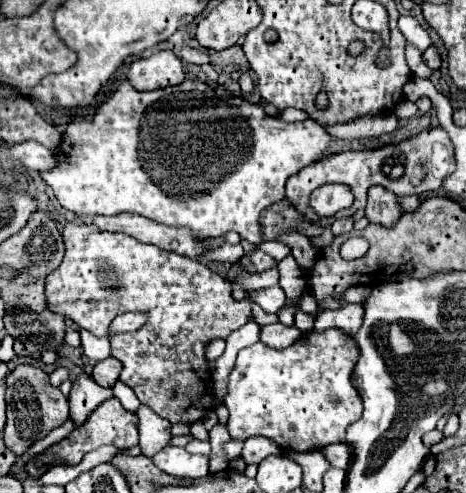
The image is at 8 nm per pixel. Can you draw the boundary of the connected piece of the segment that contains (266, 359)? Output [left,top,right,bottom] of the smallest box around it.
[224,328,362,452]

